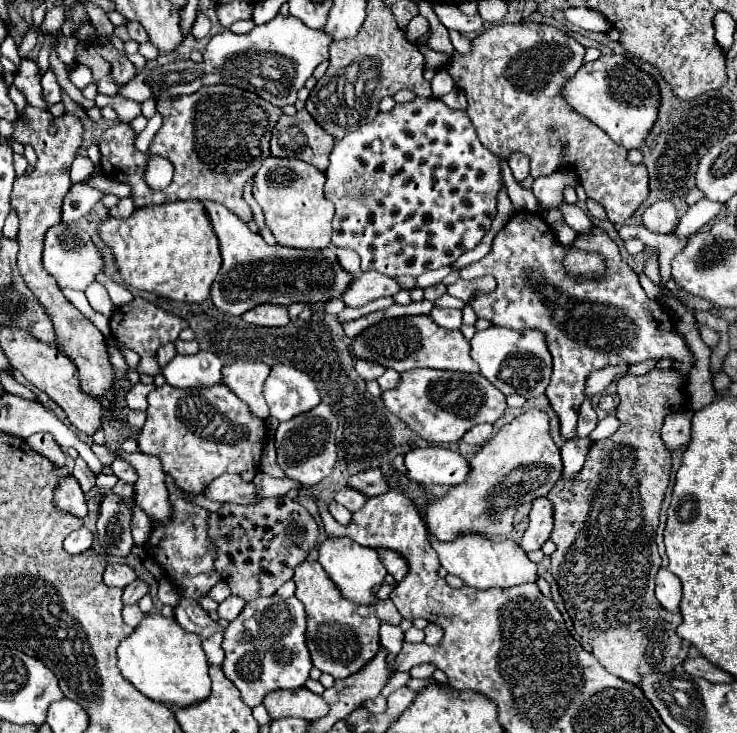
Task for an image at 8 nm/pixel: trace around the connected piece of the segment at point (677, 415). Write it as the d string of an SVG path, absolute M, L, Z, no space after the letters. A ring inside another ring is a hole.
M672 412L664 418L662 426L662 440L670 450L676 450L678 446L684 446L690 442L690 418L692 414L688 412Z

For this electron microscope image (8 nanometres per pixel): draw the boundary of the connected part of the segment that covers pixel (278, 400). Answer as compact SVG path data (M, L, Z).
M278 364L272 368L264 382L264 398L268 402L270 416L278 422L292 420L294 416L320 404L314 380L290 364Z

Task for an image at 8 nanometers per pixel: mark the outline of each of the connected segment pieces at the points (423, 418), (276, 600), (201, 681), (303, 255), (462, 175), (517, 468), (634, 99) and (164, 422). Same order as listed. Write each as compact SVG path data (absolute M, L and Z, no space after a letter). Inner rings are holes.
M408 370L400 374L396 388L382 394L386 408L400 416L418 436L434 444L450 444L462 438L470 426L478 422L496 422L504 410L504 394L498 392L482 374L464 374L464 372L442 372L442 370Z
M274 594L252 600L246 604L242 614L230 622L224 634L226 660L222 670L240 690L240 698L246 706L258 706L270 690L294 690L304 686L312 668L304 632L306 612L304 604L296 596L280 598Z
M162 614L156 616L144 616L140 626L134 630L134 634L118 646L118 668L124 674L128 682L134 684L136 690L140 690L144 696L148 696L154 702L162 702L170 708L188 708L204 702L210 696L210 676L208 676L208 658L202 650L202 644L198 636L184 632L174 618L164 618Z
M204 200L214 232L220 240L222 252L222 268L211 287L211 300L222 312L230 312L232 316L242 316L246 310L258 304L294 304L294 302L328 302L334 296L342 298L342 294L354 282L354 274L346 272L334 254L332 248L324 250L298 250L298 248L280 248L268 246L260 234L248 230L248 226L238 220L228 208L222 204ZM218 278L228 278L228 286L218 282Z
M416 98L408 104L396 104L392 112L380 112L374 122L364 124L362 128L356 128L354 132L346 134L346 138L338 140L336 146L332 148L330 154L330 166L326 170L326 186L324 194L330 202L336 204L336 214L332 220L334 234L332 234L332 246L342 246L342 248L352 248L360 254L362 258L362 270L376 270L386 276L414 276L418 278L420 274L428 270L436 270L440 266L456 262L466 250L472 250L486 234L486 230L492 226L492 220L496 216L496 202L498 202L498 192L504 186L502 170L500 170L500 160L486 150L486 146L478 140L474 126L464 110L452 110L448 108L442 100L438 98Z
M528 410L522 416L514 418L510 424L502 426L498 434L486 446L482 446L476 452L476 456L472 456L468 462L470 462L468 478L462 484L450 488L442 498L432 500L424 506L424 522L432 538L454 540L460 534L480 534L486 538L504 540L514 530L514 518L520 504L548 496L548 492L554 488L562 474L560 450L548 434L548 416L540 410Z
M624 54L600 56L598 60L584 64L562 92L566 102L570 102L576 112L582 112L586 118L598 124L616 144L624 146L626 150L638 150L658 120L660 90L656 78L640 70Z
M170 384L158 386L148 396L148 418L138 436L138 450L160 458L164 472L168 472L176 484L186 484L186 492L200 494L212 480L224 472L240 474L244 470L258 472L264 442L266 442L266 422L254 416L246 402L242 402L224 384L214 384L208 388L174 388Z

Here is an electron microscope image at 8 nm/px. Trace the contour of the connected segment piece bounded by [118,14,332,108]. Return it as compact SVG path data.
M278 14L274 20L254 26L254 30L248 34L238 36L230 30L224 30L222 34L210 38L208 46L202 52L206 60L202 66L192 60L178 60L154 70L144 70L118 92L122 92L122 96L130 96L132 100L144 102L146 98L176 98L184 94L194 94L206 84L230 84L252 90L254 94L282 108L296 102L298 90L312 76L314 68L320 62L328 60L330 42L330 36L326 36L322 30L306 28L294 16Z

